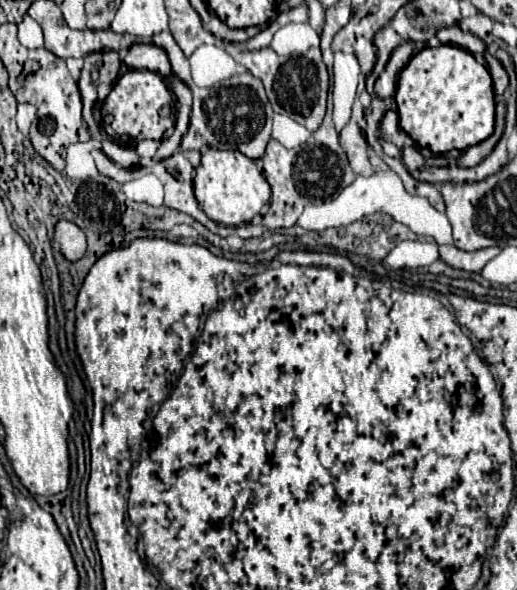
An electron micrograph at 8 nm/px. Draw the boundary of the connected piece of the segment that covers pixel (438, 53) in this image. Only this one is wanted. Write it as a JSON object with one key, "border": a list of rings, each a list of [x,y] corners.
{"border":[[[442,44],[438,48],[424,48],[404,66],[398,80],[396,104],[402,130],[420,146],[430,148],[434,154],[446,154],[450,150],[466,150],[482,140],[486,140],[494,132],[494,88],[490,72],[476,62],[476,58],[458,48]]]}

